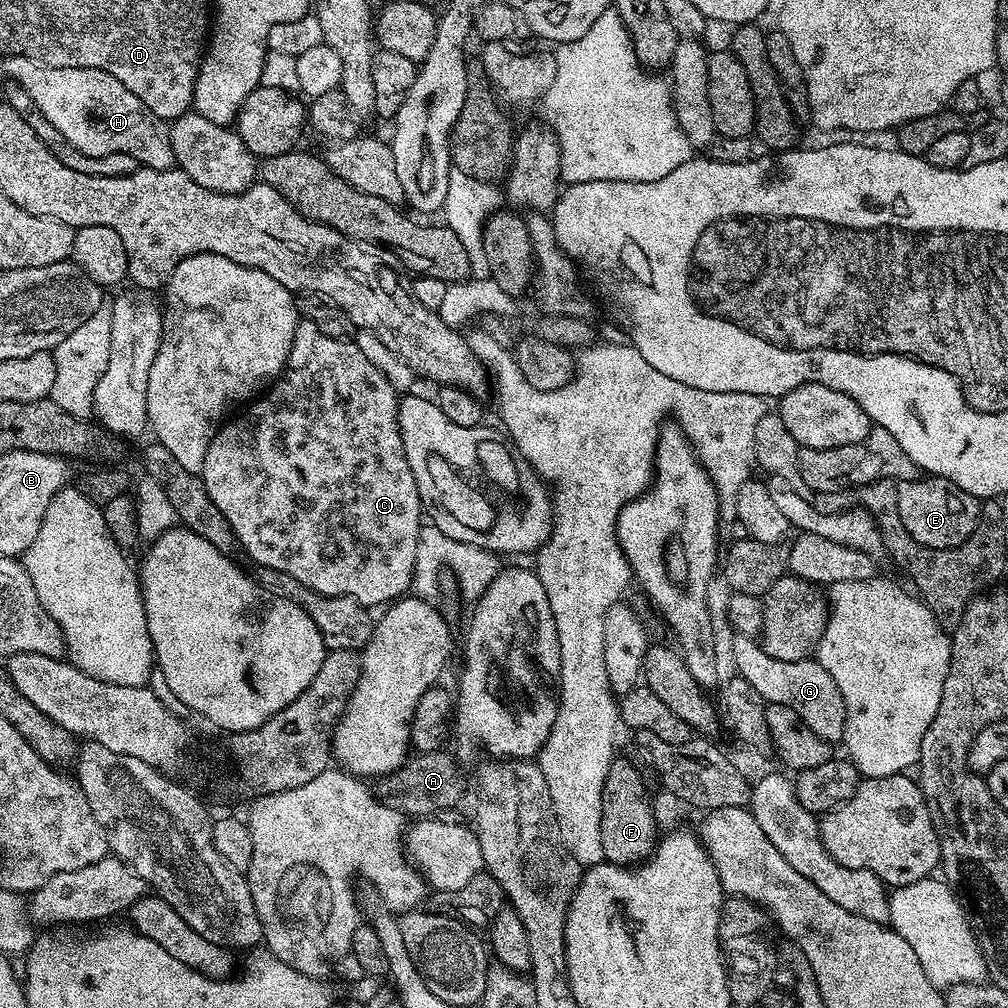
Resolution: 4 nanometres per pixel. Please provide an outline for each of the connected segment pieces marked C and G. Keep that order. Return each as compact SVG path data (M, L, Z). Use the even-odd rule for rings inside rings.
M301 319L294 330L294 342L290 346L284 370L267 392L268 396L261 395L252 402L257 404L249 403L237 420L229 419L223 426L217 427L216 436L210 442L210 450L206 450L204 469L198 474L206 486L206 494L210 494L210 502L218 506L218 510L232 527L237 545L241 549L244 547L245 554L254 563L260 564L261 569L269 568L282 574L290 574L290 578L298 578L302 586L323 596L349 596L365 606L387 606L401 599L412 587L412 575L419 553L422 505L418 482L414 482L414 470L410 470L410 462L406 462L406 450L402 446L402 434L398 426L400 401L397 389L393 388L386 374L382 374L382 370L378 370L378 366L374 366L374 362L370 362L370 358L366 358L362 350L358 350L351 339L326 338L326 334L322 334L322 330L314 326L314 322Z
M736 636L732 644L732 660L736 663L735 671L768 704L781 704L790 706L794 714L818 738L829 742L840 742L844 738L844 727L846 726L846 702L842 698L842 690L822 670L822 666L816 663L815 659L809 658L798 662L782 662L778 658L770 658L766 650L751 636Z

